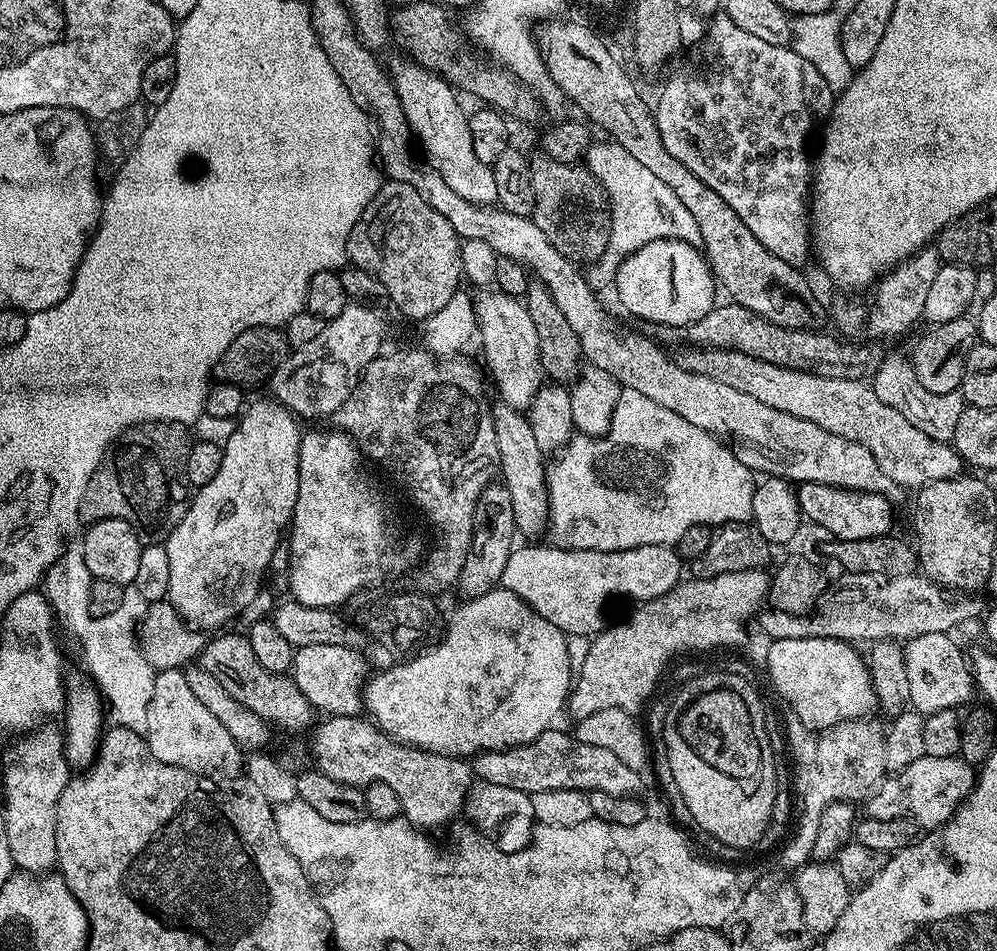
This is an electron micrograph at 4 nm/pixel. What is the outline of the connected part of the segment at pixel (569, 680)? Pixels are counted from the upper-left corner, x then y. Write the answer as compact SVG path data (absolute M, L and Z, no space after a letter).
M497 586L491 592L481 596L465 599L463 603L461 608L453 610L452 617L448 620L448 629L445 630L440 644L434 645L435 643L433 643L427 650L421 651L403 662L396 662L400 664L378 673L377 676L375 673L365 683L362 693L363 707L376 727L382 729L387 736L392 736L401 744L411 744L414 748L424 748L434 754L472 758L477 752L493 752L499 748L513 748L519 744L529 744L531 740L538 738L538 734L553 727L557 723L556 715L565 711L566 701L574 683L574 661L568 653L569 637L558 626L544 620L522 597L501 586Z

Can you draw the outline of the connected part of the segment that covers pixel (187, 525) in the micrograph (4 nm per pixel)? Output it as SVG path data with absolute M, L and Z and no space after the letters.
M275 399L260 400L257 404L249 403L245 407L242 415L235 421L236 429L228 436L228 441L223 441L222 447L222 466L218 469L218 474L214 474L214 478L210 478L210 482L206 482L206 486L202 486L191 497L186 514L182 518L182 522L178 522L178 526L173 532L168 533L164 549L170 558L170 590L166 599L174 606L174 610L178 610L178 614L183 620L187 620L189 624L201 629L216 628L212 630L220 630L235 618L239 612L244 612L256 600L256 595L260 592L260 583L265 583L266 573L268 571L268 563L274 554L276 548L281 547L282 540L280 535L285 535L286 529L292 523L292 515L294 514L294 506L298 502L298 462L300 461L300 437L302 428L299 428L297 417L293 416L283 404L276 403Z

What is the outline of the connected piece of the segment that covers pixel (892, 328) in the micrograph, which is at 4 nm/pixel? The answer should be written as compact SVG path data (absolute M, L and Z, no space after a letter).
M925 246L907 260L896 265L875 285L876 301L872 304L872 313L868 316L868 328L875 339L887 341L887 336L900 336L903 332L921 323L926 310L926 298L930 295L930 285L942 266L942 257L935 247Z

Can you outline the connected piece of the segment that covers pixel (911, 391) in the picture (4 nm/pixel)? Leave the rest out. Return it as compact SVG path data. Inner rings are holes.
M885 355L880 369L871 377L870 383L878 398L882 398L882 402L894 406L894 410L901 412L911 424L917 424L925 432L929 432L935 440L951 441L954 430L958 430L958 418L962 418L966 407L963 391L946 394L931 392L918 380L916 368L907 355Z

